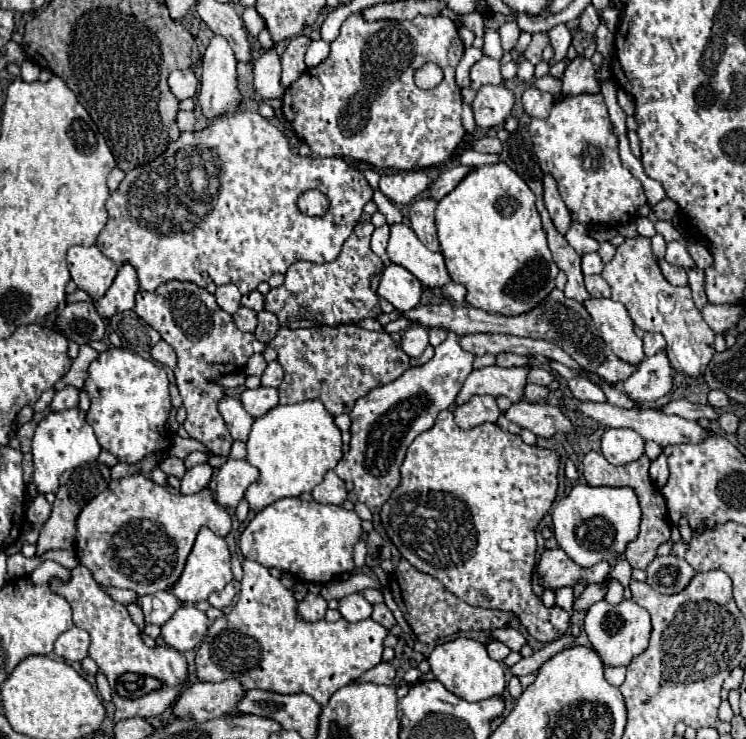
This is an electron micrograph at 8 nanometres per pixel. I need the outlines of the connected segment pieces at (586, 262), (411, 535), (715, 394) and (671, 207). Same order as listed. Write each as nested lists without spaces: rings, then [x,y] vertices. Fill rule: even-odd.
[[[585,254],[581,260],[581,270],[585,276],[589,274],[599,274],[603,270],[603,262],[599,258],[599,254]]]
[[[443,410],[435,426],[419,434],[407,448],[401,464],[401,482],[379,512],[381,524],[401,556],[419,572],[439,578],[449,592],[471,606],[513,612],[537,642],[553,642],[571,626],[571,614],[559,606],[547,608],[535,596],[531,578],[537,556],[535,528],[555,500],[559,460],[557,450],[529,446],[521,436],[501,430],[497,424],[479,424],[463,430],[455,424],[453,412]]]
[[[711,390],[709,392],[709,404],[715,408],[725,408],[729,404],[729,396],[723,390]]]
[[[666,198],[652,208],[658,220],[670,221],[679,210],[678,205],[671,199]]]

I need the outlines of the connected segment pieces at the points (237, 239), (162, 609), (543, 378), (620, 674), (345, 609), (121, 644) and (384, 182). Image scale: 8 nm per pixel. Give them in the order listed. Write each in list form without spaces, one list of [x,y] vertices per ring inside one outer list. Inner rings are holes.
[[[233,112],[233,114],[223,114],[223,116],[217,116],[207,128],[199,130],[199,132],[183,132],[179,136],[177,142],[171,142],[169,148],[157,156],[153,162],[141,166],[141,168],[135,168],[131,172],[125,174],[123,182],[119,184],[119,188],[111,194],[111,198],[107,200],[107,212],[109,212],[109,220],[107,220],[107,226],[101,230],[99,238],[97,238],[97,246],[99,250],[111,258],[117,266],[123,266],[123,264],[131,264],[137,272],[137,278],[139,278],[139,290],[141,292],[155,292],[155,288],[163,286],[165,282],[169,280],[183,280],[183,282],[193,282],[193,284],[199,284],[201,288],[205,288],[207,284],[215,284],[215,286],[223,286],[223,284],[235,284],[241,294],[249,294],[257,288],[257,284],[261,282],[267,282],[275,272],[285,272],[293,262],[297,260],[307,260],[307,262],[315,262],[315,264],[325,264],[325,262],[331,262],[339,256],[341,252],[341,246],[343,242],[349,238],[349,234],[353,232],[353,228],[357,226],[357,222],[361,220],[361,214],[363,214],[363,208],[367,202],[371,202],[373,198],[373,188],[369,186],[369,182],[365,180],[365,176],[361,174],[361,170],[349,166],[343,158],[301,158],[299,154],[293,154],[289,150],[289,144],[287,144],[287,138],[285,134],[275,126],[271,124],[269,120],[265,120],[263,116],[259,116],[257,112]],[[305,190],[319,190],[323,192],[327,198],[329,198],[329,212],[321,218],[311,218],[311,216],[303,216],[299,210],[297,210],[297,198],[301,192]],[[177,204],[183,204],[185,210],[179,210]],[[167,214],[171,216],[169,220],[169,228],[163,230],[163,224],[159,222],[159,216],[167,218]]]
[[[155,592],[141,598],[141,608],[145,614],[147,624],[163,626],[171,616],[183,606],[181,600],[171,596],[171,592]]]
[[[533,368],[533,370],[531,370],[531,376],[527,376],[527,382],[529,382],[529,384],[541,384],[541,386],[547,386],[547,388],[551,388],[551,390],[557,388],[555,378],[553,378],[545,368]]]
[[[619,666],[619,668],[605,668],[605,678],[607,678],[607,682],[609,684],[613,684],[613,686],[621,686],[623,684],[623,680],[625,680],[625,668],[623,666]]]
[[[351,594],[351,596],[345,596],[343,600],[339,600],[339,608],[341,616],[349,622],[361,622],[361,620],[367,620],[371,616],[371,610],[373,606],[361,596],[361,594]]]
[[[79,564],[71,570],[71,580],[67,584],[61,584],[59,580],[51,580],[49,586],[67,598],[67,602],[71,604],[73,608],[73,622],[77,628],[83,628],[85,632],[89,632],[91,636],[91,648],[89,648],[89,658],[93,658],[99,666],[99,672],[103,672],[113,688],[113,704],[115,704],[115,722],[119,720],[125,720],[125,718],[135,718],[135,716],[141,716],[141,718],[147,718],[147,716],[159,716],[163,714],[177,698],[179,698],[179,692],[183,692],[185,688],[185,682],[187,682],[187,660],[185,656],[163,644],[163,646],[155,646],[155,648],[149,648],[145,646],[145,642],[141,640],[141,632],[139,628],[133,624],[127,608],[119,602],[115,602],[111,596],[107,596],[99,584],[93,580],[91,572]],[[125,672],[133,672],[133,674],[141,674],[141,676],[153,676],[157,680],[163,682],[163,688],[161,690],[155,690],[155,692],[149,692],[137,700],[127,700],[127,698],[121,698],[117,692],[115,692],[115,680],[125,674]]]
[[[413,170],[413,172],[381,176],[379,190],[395,204],[409,204],[415,196],[425,192],[429,184],[431,180],[423,170]]]

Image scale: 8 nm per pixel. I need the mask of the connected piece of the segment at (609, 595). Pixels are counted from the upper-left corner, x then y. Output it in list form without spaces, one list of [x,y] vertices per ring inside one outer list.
[[[611,576],[601,582],[601,588],[605,590],[605,600],[609,604],[619,604],[623,600],[623,586],[617,580],[611,580]]]

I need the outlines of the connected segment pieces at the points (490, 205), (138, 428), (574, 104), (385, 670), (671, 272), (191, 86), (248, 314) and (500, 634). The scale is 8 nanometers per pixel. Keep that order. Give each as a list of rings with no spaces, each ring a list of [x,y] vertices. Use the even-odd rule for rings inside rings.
[[[495,162],[495,164],[483,164],[483,166],[475,166],[469,170],[469,174],[443,198],[439,200],[437,204],[437,216],[435,216],[435,222],[437,222],[437,234],[439,234],[439,242],[441,242],[441,254],[445,256],[445,264],[447,264],[447,270],[449,270],[449,276],[453,282],[459,282],[467,288],[467,304],[471,304],[473,308],[481,308],[485,312],[491,312],[491,314],[505,314],[505,316],[513,316],[513,314],[523,314],[531,308],[535,308],[553,288],[555,288],[555,276],[559,272],[557,264],[553,262],[551,258],[551,252],[547,248],[547,238],[545,238],[545,232],[541,228],[541,218],[535,210],[535,194],[527,188],[527,184],[523,182],[521,176],[517,176],[517,172],[513,172],[505,162]]]
[[[109,348],[89,366],[85,390],[91,398],[87,422],[93,426],[101,448],[109,450],[119,462],[135,464],[145,454],[167,452],[169,438],[165,422],[169,410],[169,378],[161,366],[123,348]]]
[[[579,94],[557,100],[547,118],[531,118],[529,134],[539,166],[557,180],[559,194],[573,222],[579,220],[583,226],[619,226],[631,222],[637,208],[645,204],[641,182],[619,160],[617,138],[611,134],[609,114],[601,94]]]
[[[381,662],[379,666],[367,670],[357,682],[363,684],[363,682],[373,682],[373,684],[393,684],[393,678],[395,678],[395,670],[391,668],[391,664],[387,662]]]
[[[659,260],[659,268],[661,268],[661,272],[669,284],[673,284],[673,286],[685,286],[687,284],[687,272],[683,268],[671,266],[665,260]]]
[[[175,70],[169,76],[169,88],[177,96],[177,100],[193,98],[197,92],[197,86],[199,86],[199,80],[193,74],[193,70]]]
[[[241,306],[235,314],[233,314],[233,322],[237,324],[239,330],[243,332],[253,332],[257,328],[257,314],[251,308]]]
[[[499,628],[499,630],[487,630],[489,640],[499,640],[503,644],[507,644],[511,650],[521,650],[521,646],[525,644],[525,638],[519,630],[515,628]]]

